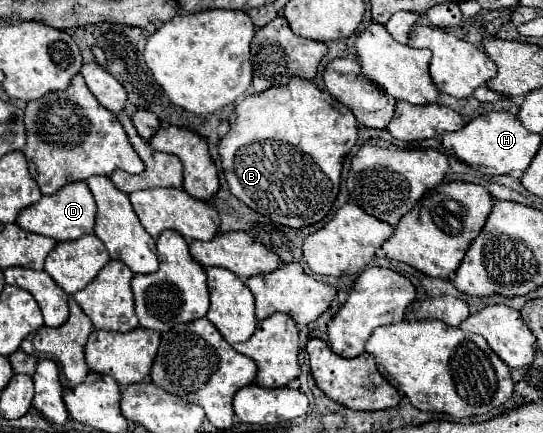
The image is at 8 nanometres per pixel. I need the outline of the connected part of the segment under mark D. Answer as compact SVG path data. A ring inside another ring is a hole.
M70 182L64 188L60 188L56 194L42 196L40 202L24 208L18 214L16 224L28 232L54 238L56 242L64 242L64 240L76 240L84 234L92 234L94 218L96 218L96 202L92 200L92 192L90 192L88 184L86 182Z

